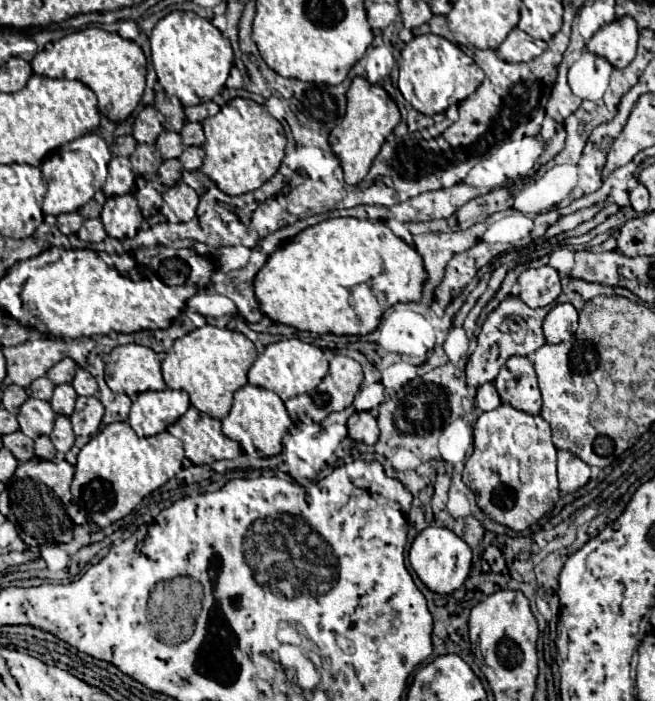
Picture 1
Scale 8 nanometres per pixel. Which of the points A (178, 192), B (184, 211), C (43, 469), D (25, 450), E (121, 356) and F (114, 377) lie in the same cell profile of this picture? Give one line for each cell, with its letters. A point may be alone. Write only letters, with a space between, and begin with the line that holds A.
A B
C
D
E F

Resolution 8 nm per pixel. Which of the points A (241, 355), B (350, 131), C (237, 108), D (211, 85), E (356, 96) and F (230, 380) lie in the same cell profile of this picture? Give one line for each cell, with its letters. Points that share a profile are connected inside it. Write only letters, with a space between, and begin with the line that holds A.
A F
B E
C
D

